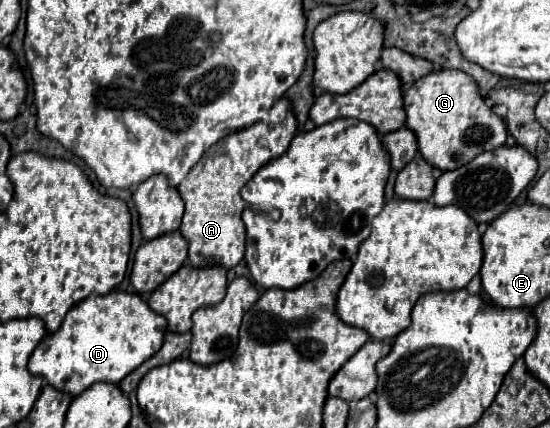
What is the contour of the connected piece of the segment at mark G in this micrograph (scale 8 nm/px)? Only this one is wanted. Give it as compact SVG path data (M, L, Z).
M437 70L403 92L407 120L405 126L415 132L421 156L439 170L455 170L475 156L499 148L507 140L503 118L491 112L477 92L477 84L459 70Z

